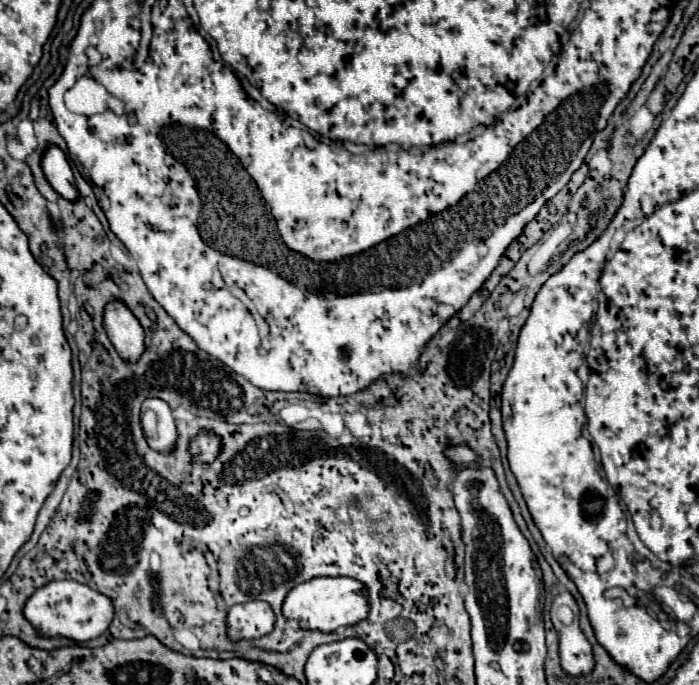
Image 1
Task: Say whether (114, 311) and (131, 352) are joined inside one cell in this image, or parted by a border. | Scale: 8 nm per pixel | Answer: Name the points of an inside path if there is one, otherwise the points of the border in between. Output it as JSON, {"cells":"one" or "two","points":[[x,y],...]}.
{"cells":"one","points":[[120,332]]}

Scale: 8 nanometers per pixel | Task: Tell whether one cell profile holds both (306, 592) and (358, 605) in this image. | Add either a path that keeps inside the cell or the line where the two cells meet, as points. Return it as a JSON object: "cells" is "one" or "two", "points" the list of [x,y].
{"cells":"one","points":[[308,598]]}

